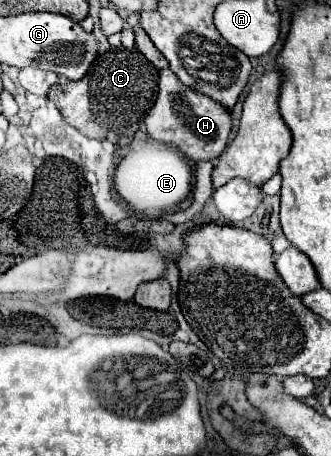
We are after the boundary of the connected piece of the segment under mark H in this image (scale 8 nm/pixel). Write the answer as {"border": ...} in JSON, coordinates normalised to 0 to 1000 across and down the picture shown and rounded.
{"border":[[[517,151],[480,156],[474,217],[438,257],[438,283],[450,300],[541,322],[583,353],[644,353],[680,322],[698,292],[698,252],[656,221],[559,191]]]}

